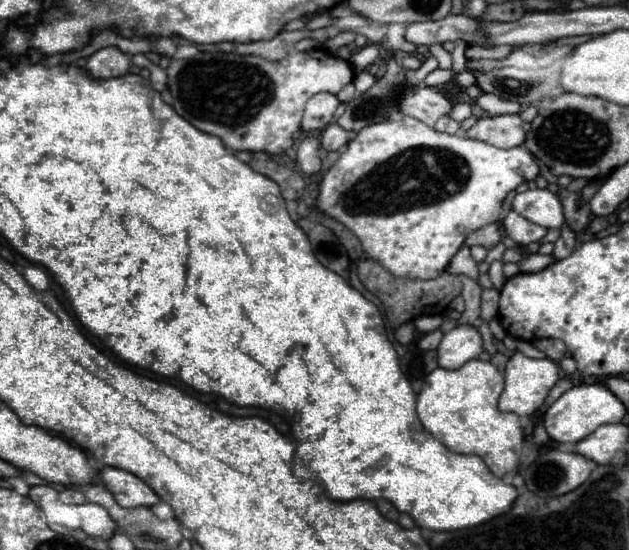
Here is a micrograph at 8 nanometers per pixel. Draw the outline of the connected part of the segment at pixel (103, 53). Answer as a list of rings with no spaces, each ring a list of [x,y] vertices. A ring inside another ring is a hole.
[[[107,47],[89,57],[87,71],[97,79],[111,79],[111,77],[127,75],[129,65],[131,65],[131,61],[123,51],[119,51],[115,47]]]

